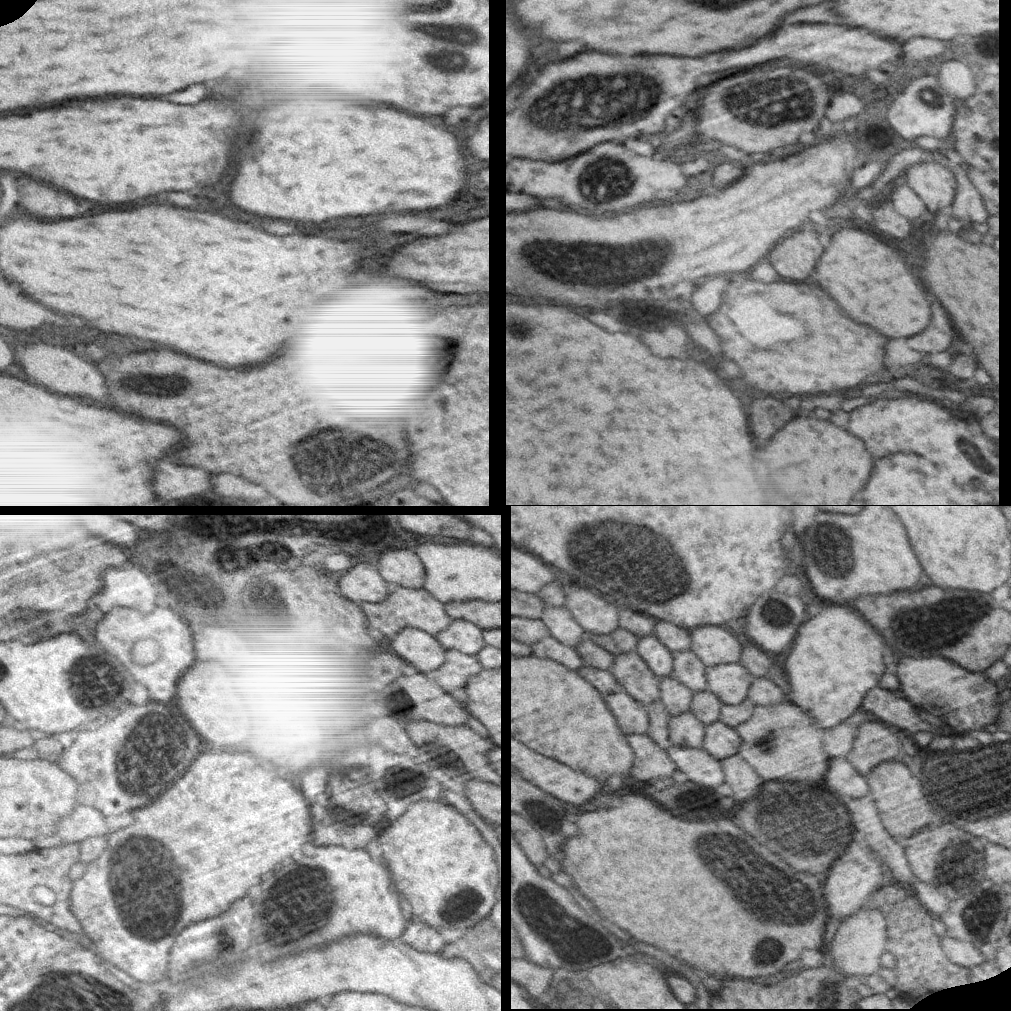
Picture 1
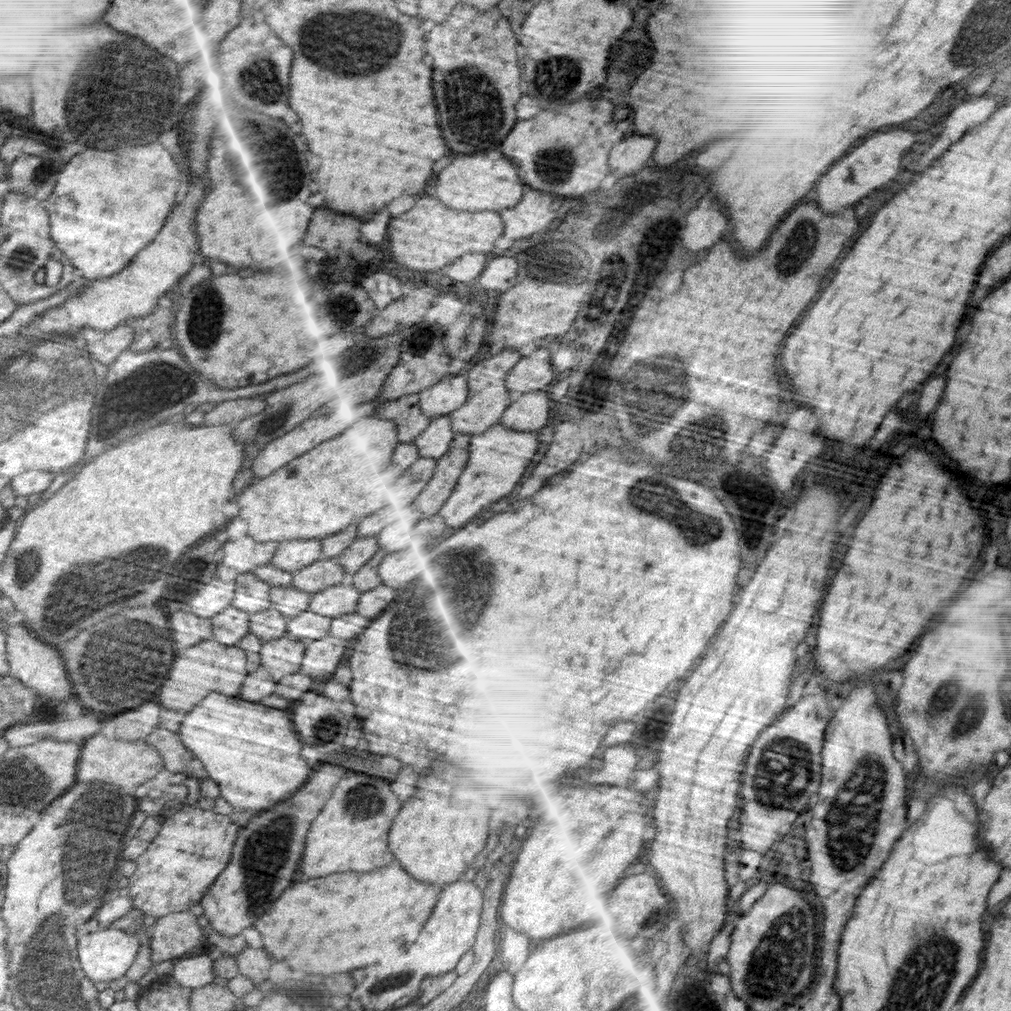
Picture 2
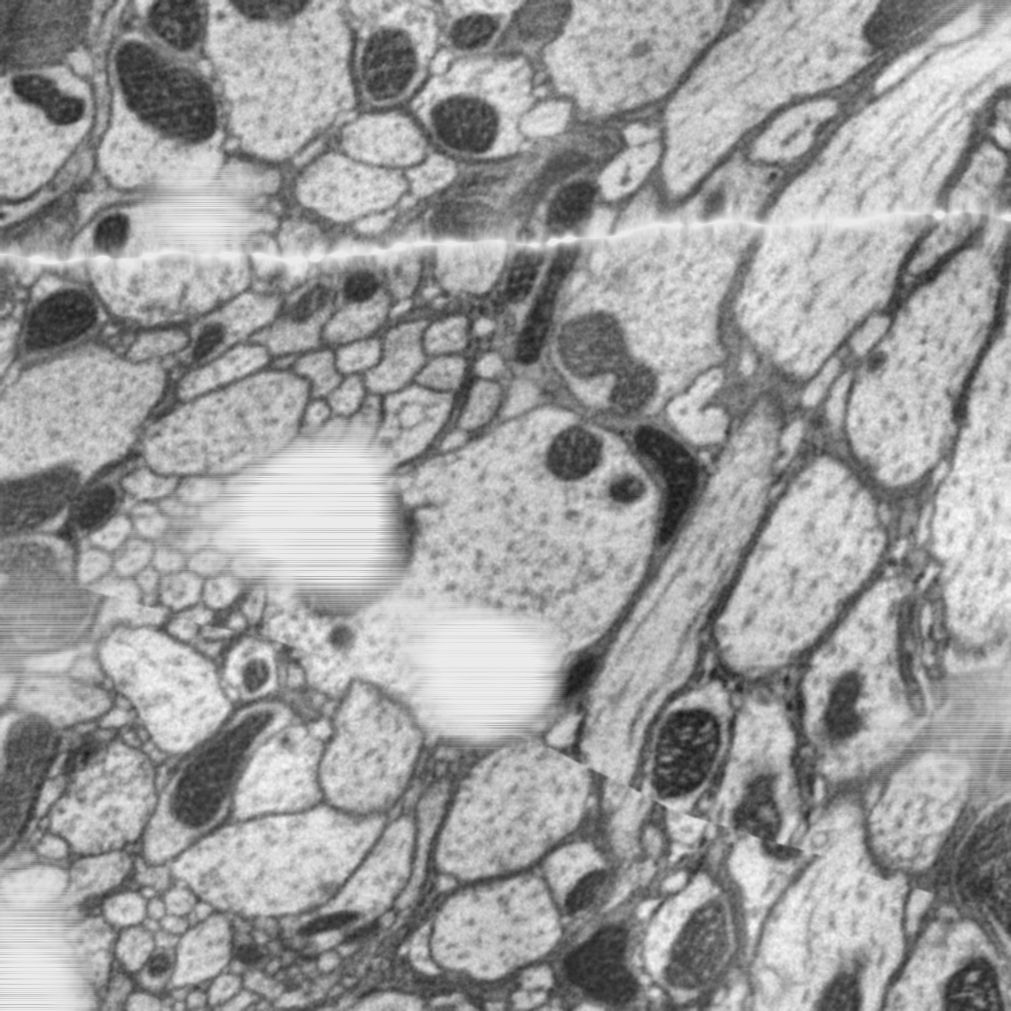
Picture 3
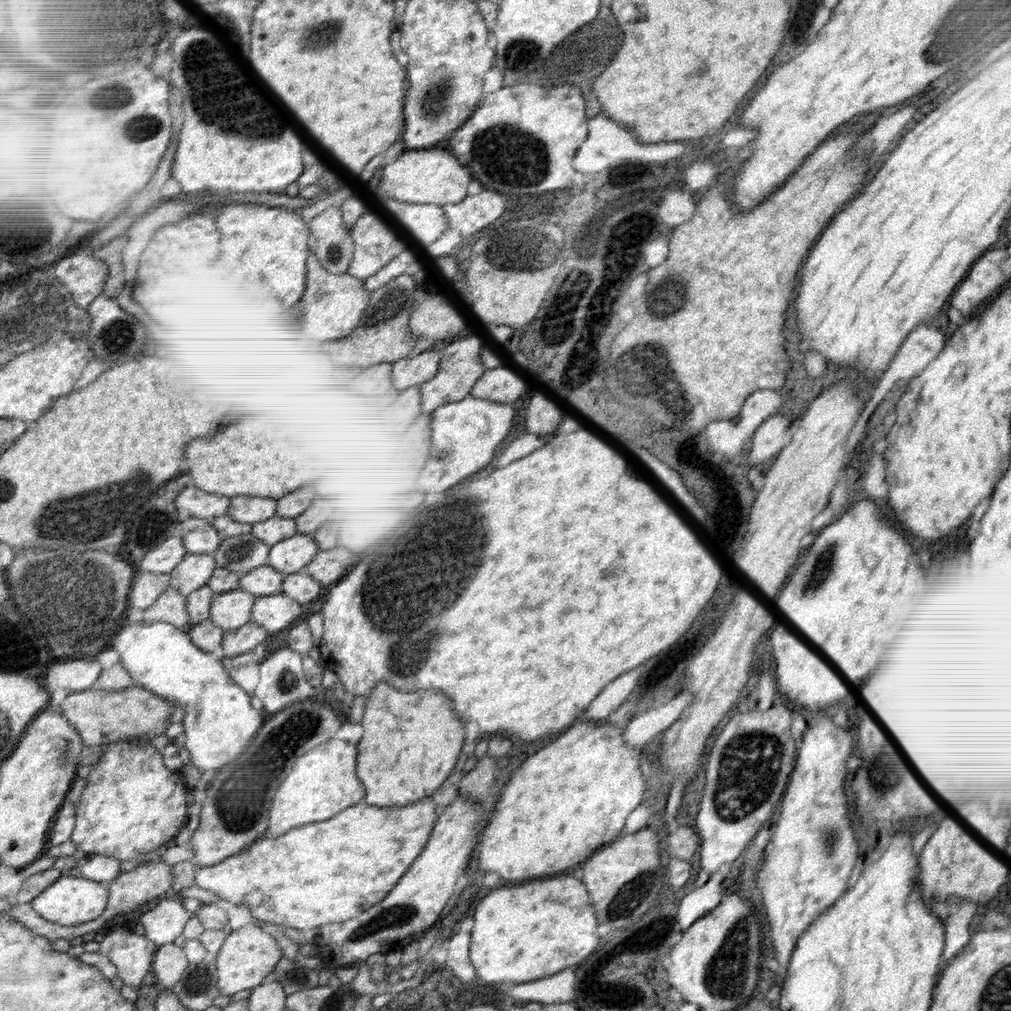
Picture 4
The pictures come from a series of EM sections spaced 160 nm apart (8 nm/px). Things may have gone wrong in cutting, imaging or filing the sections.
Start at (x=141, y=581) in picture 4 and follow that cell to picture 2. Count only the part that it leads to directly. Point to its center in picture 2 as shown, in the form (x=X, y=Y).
(x=189, y=630)

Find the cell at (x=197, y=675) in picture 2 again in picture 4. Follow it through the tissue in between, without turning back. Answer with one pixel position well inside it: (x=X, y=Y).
(x=172, y=607)

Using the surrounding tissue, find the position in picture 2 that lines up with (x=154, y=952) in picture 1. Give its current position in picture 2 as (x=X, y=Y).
(x=289, y=23)

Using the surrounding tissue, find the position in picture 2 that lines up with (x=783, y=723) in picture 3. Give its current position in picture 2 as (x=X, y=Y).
(x=875, y=751)

